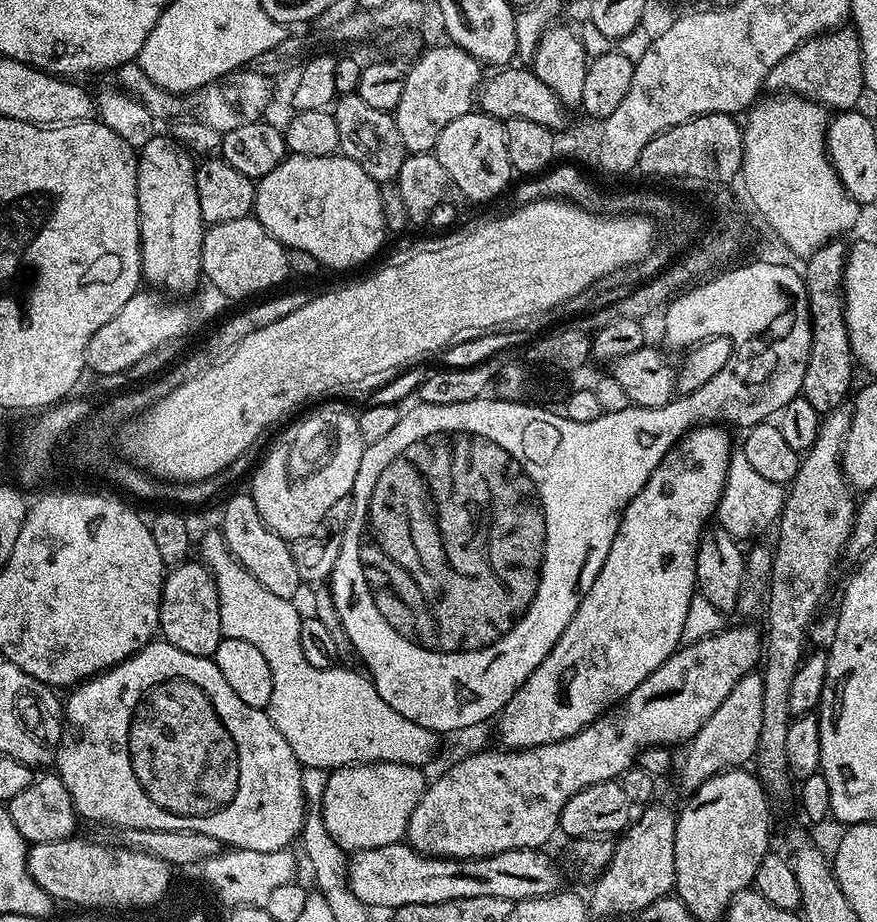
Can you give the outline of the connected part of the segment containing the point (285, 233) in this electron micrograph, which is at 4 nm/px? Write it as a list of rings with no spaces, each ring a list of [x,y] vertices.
[[[288,154],[281,164],[270,170],[270,174],[255,181],[255,186],[254,219],[285,249],[306,250],[306,254],[314,254],[325,269],[356,268],[366,263],[384,244],[386,229],[382,218],[380,185],[350,158],[339,154],[322,158]]]

